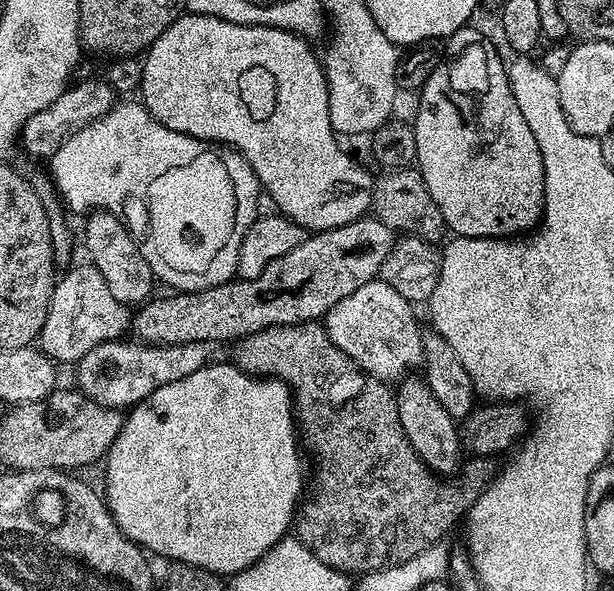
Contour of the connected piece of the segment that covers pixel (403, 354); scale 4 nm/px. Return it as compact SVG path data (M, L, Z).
M377 278L342 298L342 302L323 316L322 323L330 342L334 342L334 346L346 353L362 371L377 380L399 382L424 363L424 336L416 325L412 308L410 301L402 298L394 286Z

